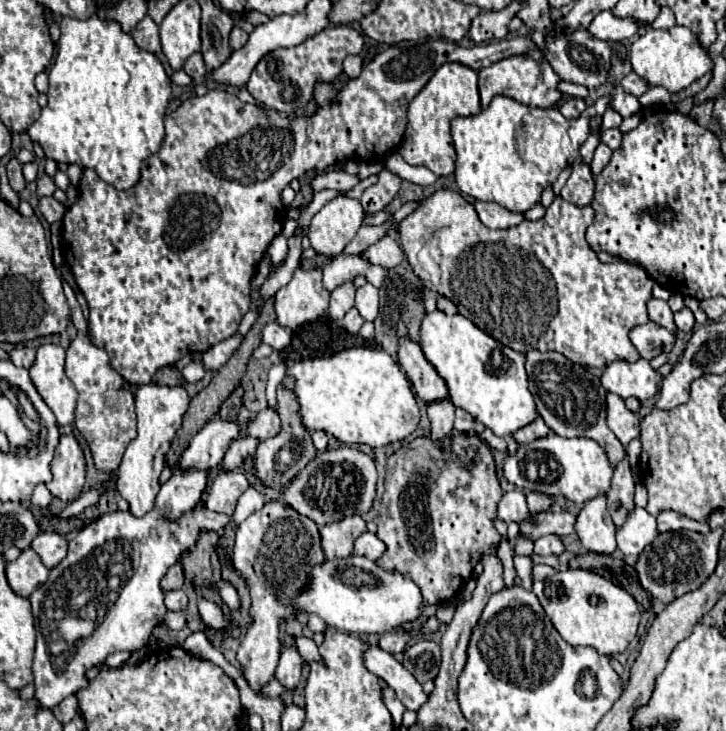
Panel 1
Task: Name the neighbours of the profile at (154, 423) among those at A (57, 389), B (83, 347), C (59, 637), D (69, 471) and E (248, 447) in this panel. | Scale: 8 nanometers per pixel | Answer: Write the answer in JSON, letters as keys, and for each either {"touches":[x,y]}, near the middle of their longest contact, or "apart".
{"A":"apart","B":{"touches":[134,436]},"C":{"touches":[141,516]},"D":"apart","E":"apart"}

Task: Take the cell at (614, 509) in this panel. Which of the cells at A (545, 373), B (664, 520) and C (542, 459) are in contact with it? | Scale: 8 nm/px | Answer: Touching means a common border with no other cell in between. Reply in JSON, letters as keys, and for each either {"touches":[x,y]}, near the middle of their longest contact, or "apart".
{"A":{"touches":[619,461]},"B":"apart","C":{"touches":[610,481]}}

